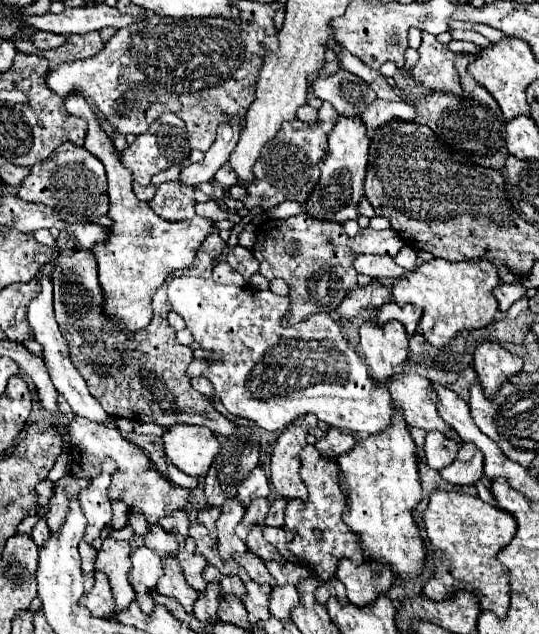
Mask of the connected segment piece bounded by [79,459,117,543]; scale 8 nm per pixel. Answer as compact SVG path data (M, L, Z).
M105 459L101 463L101 473L91 481L89 487L81 489L79 493L79 503L81 509L89 521L87 531L85 531L85 541L91 543L93 539L99 537L99 531L111 521L113 511L111 511L111 501L107 497L107 487L111 483L111 475L115 473L115 461Z

